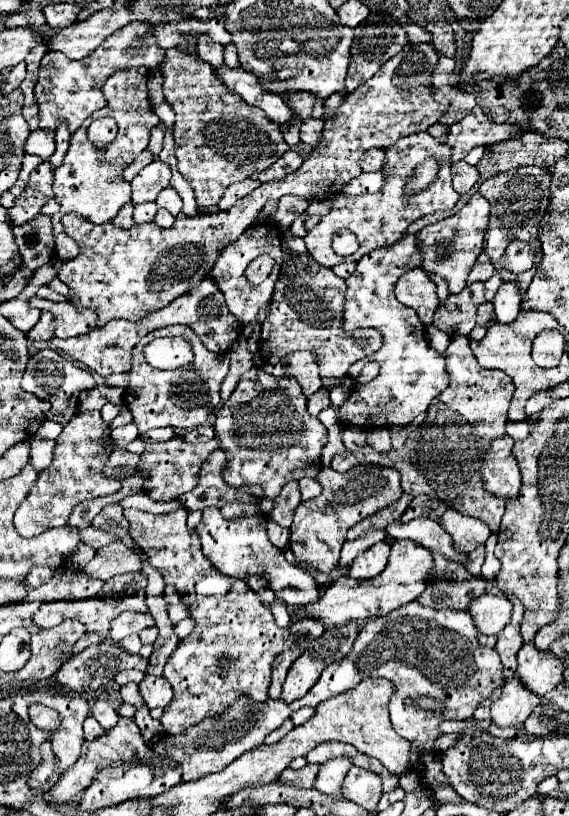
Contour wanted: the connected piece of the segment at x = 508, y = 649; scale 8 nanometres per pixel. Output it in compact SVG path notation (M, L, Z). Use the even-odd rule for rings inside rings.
M506 594L514 606L512 610L512 618L510 622L504 626L504 630L498 634L498 644L496 644L496 650L502 658L502 664L504 664L504 676L506 680L510 680L514 676L514 670L518 666L516 662L516 656L518 656L518 650L522 648L522 636L520 636L520 620L524 616L524 610L522 610L522 602L518 602L514 596Z

